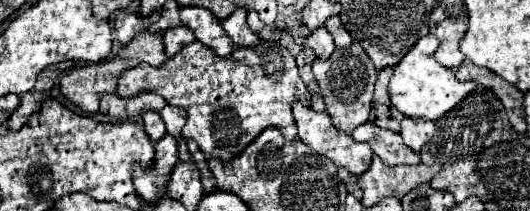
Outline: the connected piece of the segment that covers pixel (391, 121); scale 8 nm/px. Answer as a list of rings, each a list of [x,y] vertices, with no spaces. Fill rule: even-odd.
[[[386,68],[386,70],[380,70],[380,74],[378,74],[370,122],[380,126],[380,128],[390,128],[392,132],[400,132],[400,120],[404,116],[392,106],[390,96],[388,96],[388,82],[392,78],[392,72],[394,72],[392,68]]]

